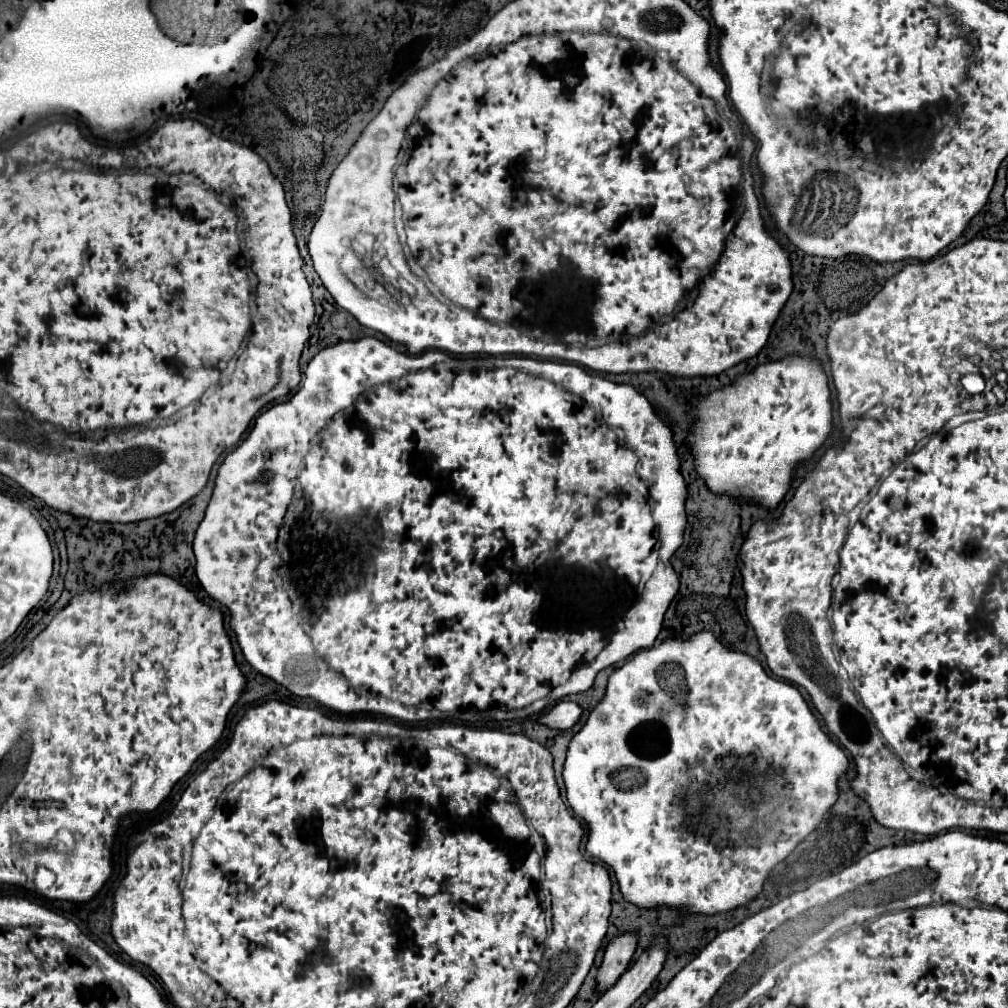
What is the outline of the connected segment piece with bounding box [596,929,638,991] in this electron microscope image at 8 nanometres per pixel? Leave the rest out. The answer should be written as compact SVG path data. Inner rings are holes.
M624 931L622 935L614 937L604 951L604 961L598 971L598 991L604 991L612 987L620 975L626 971L634 951L638 945L638 931Z

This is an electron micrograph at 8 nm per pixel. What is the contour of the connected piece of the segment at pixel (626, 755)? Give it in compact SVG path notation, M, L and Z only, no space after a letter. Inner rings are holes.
M702 631L688 639L684 637L668 639L658 647L640 651L610 675L606 697L596 705L586 725L572 737L568 745L568 757L564 763L564 783L566 783L568 805L574 809L578 817L582 817L588 823L590 829L590 837L586 845L588 853L594 859L600 859L614 869L620 891L626 897L626 901L632 901L638 907L662 907L662 905L686 907L692 913L714 915L744 905L760 893L762 883L768 877L768 871L784 861L798 843L804 840L810 831L814 831L814 827L820 823L824 813L832 807L832 803L836 803L838 799L836 783L838 777L846 773L846 769L848 769L846 753L834 741L830 741L830 737L820 729L818 719L812 715L804 697L794 685L790 685L784 679L770 676L750 655L744 655L740 651L730 651L710 631ZM708 777L710 777L710 788L715 788L720 783L724 786L724 789L718 787L716 791L712 791L714 794L710 794L710 807L706 807L700 801L700 795L708 785ZM686 795L688 797L692 795L694 801L698 801L702 807L686 809L684 807ZM690 815L692 815L692 823L690 827L686 827ZM700 817L710 819L710 827L700 825Z

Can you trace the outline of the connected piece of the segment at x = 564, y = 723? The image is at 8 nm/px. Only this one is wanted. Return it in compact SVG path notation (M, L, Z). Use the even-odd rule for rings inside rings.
M556 703L548 715L540 717L540 723L552 729L572 729L582 717L582 707L576 703Z

